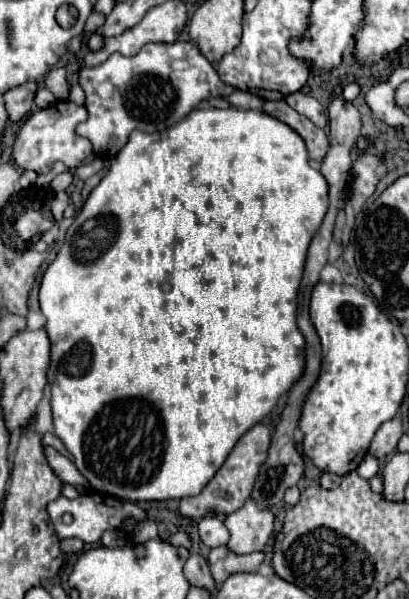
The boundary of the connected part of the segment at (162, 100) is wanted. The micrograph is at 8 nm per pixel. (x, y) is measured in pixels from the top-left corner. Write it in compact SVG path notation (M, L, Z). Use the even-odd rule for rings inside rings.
M195 42L145 44L135 56L111 54L109 60L99 66L83 66L79 70L79 84L87 98L85 108L89 118L77 126L77 134L93 144L93 152L99 158L113 158L127 144L133 130L161 132L187 116L201 100L227 96L235 90L221 82L219 74L197 50ZM173 58L187 60L191 68L181 72L171 70L167 62Z

